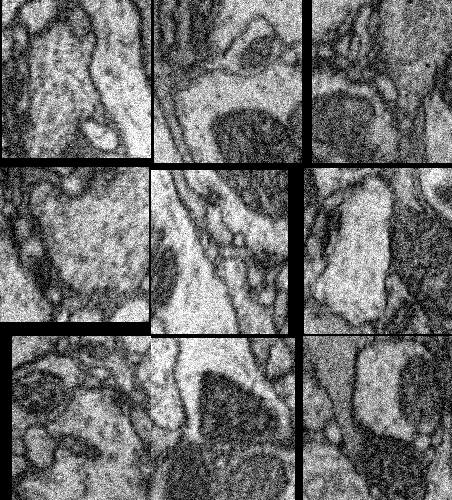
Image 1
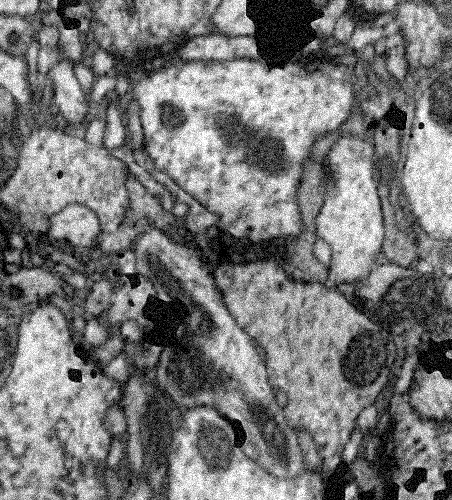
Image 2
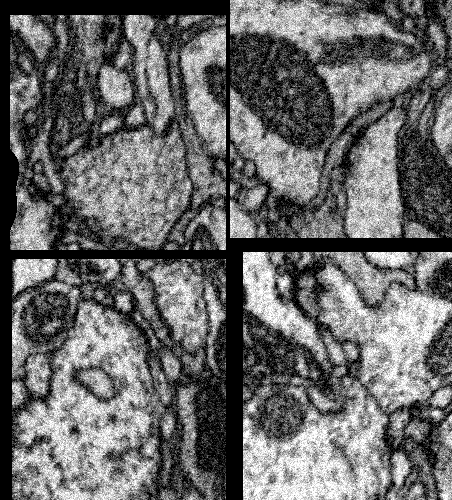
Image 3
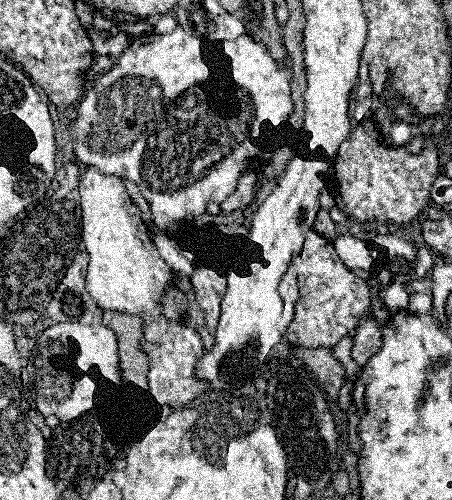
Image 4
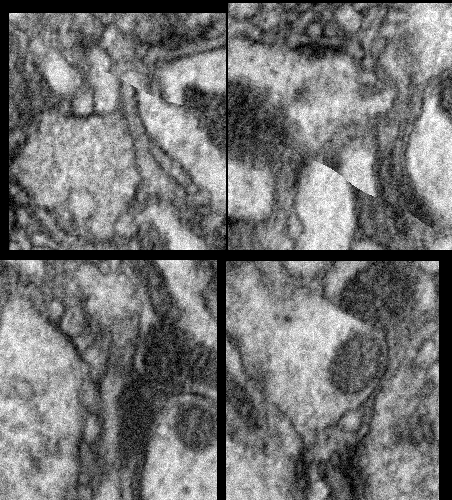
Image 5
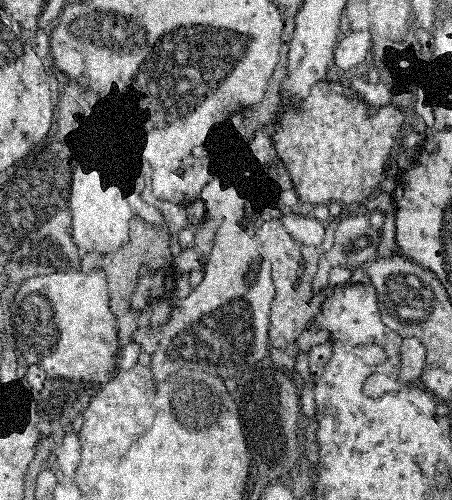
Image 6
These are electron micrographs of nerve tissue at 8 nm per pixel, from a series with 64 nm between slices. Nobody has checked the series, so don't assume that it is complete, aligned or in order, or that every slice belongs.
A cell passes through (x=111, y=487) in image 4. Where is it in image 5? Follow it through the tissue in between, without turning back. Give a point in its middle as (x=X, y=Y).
(x=317, y=494)

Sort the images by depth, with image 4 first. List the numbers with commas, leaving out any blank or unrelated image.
4, 1, 6, 3, 5, 2

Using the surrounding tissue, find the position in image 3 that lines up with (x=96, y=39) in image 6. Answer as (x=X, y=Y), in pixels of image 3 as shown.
(x=378, y=63)

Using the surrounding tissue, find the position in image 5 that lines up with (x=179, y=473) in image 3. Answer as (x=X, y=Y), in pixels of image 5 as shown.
(x=96, y=470)

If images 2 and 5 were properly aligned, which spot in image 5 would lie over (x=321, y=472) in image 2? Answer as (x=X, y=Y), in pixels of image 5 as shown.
(x=296, y=462)

